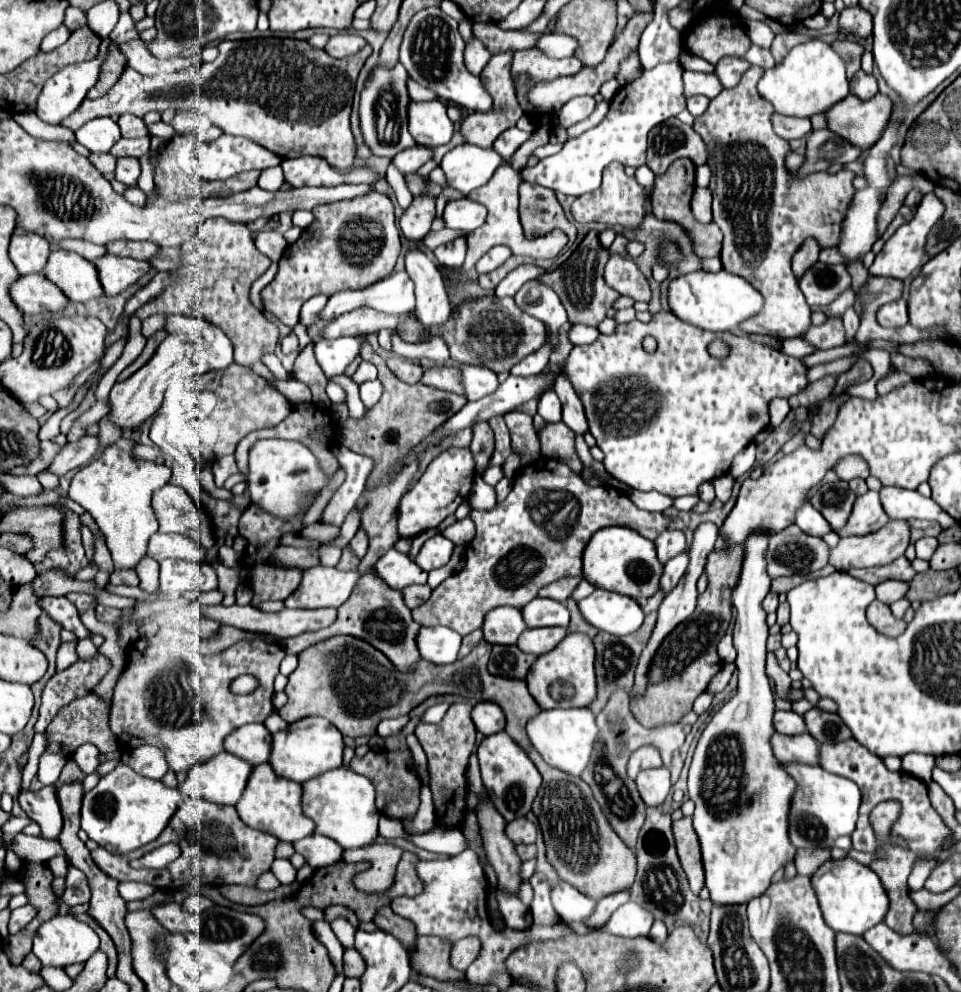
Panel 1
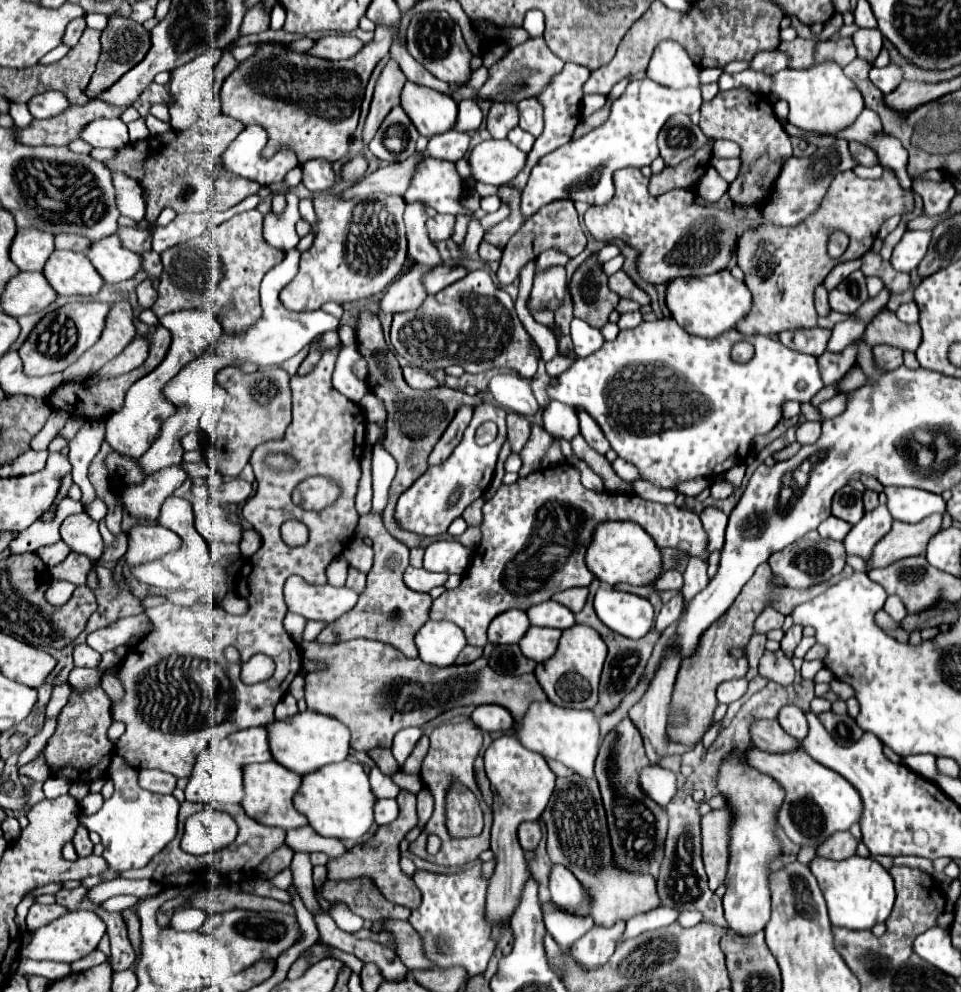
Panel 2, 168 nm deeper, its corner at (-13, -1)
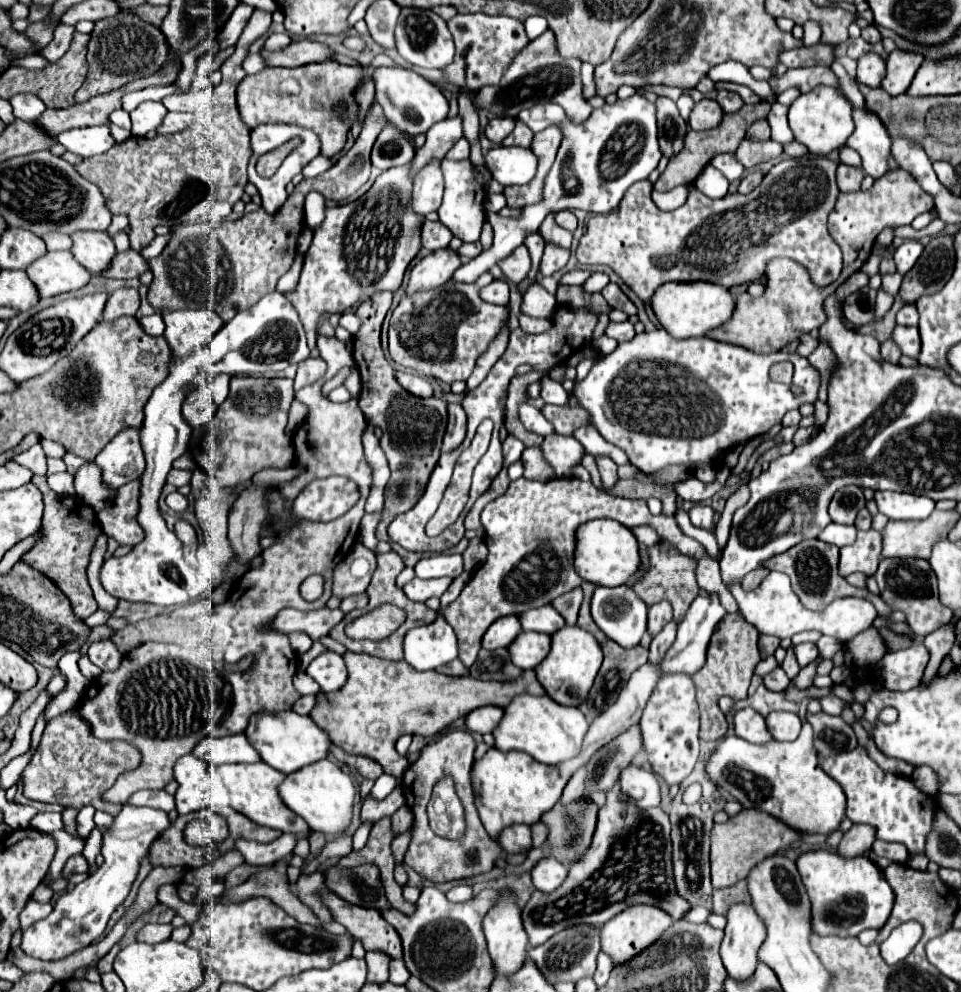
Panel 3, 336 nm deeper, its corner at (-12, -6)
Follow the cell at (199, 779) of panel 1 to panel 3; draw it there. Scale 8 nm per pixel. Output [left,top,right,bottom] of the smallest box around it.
[174,754,212,814]

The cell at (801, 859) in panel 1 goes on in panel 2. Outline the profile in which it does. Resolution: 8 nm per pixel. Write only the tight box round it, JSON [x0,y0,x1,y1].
[817,831,857,859]

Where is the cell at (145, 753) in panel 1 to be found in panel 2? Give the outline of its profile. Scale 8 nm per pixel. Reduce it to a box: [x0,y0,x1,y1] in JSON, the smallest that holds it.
[139,769,177,793]

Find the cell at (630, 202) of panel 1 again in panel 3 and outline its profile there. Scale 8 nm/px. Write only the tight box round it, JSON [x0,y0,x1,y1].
[576,154,842,302]

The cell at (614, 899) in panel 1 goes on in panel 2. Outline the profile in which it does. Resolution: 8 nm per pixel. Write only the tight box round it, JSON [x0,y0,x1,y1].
[571,919,625,967]

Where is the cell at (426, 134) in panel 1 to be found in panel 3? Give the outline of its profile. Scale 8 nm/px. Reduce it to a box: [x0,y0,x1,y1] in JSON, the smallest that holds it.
[374,66,448,136]

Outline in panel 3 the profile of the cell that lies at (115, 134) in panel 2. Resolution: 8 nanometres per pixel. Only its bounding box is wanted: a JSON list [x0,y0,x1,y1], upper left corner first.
[56,126,114,158]

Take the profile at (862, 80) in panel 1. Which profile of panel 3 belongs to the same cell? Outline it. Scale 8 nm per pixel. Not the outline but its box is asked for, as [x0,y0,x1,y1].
[882,50,924,96]

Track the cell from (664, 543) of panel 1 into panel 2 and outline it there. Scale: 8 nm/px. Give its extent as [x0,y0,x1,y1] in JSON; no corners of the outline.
[655,569,683,591]

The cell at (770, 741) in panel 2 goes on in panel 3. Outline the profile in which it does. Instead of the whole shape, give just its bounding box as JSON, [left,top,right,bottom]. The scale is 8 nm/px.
[734,708,772,744]

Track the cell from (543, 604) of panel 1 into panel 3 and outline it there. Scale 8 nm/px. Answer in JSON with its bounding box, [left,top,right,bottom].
[520,606,566,634]

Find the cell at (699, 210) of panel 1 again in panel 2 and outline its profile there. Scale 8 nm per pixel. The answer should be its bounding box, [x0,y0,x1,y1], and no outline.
[695,167,729,203]

